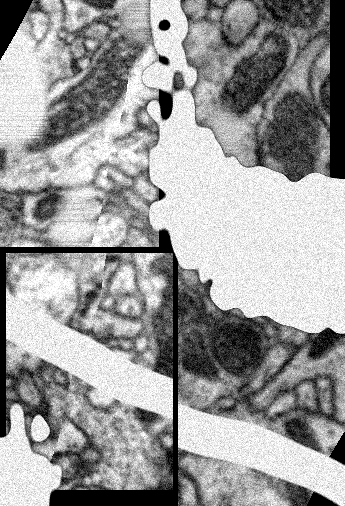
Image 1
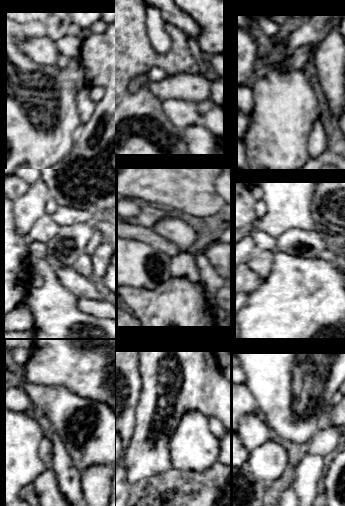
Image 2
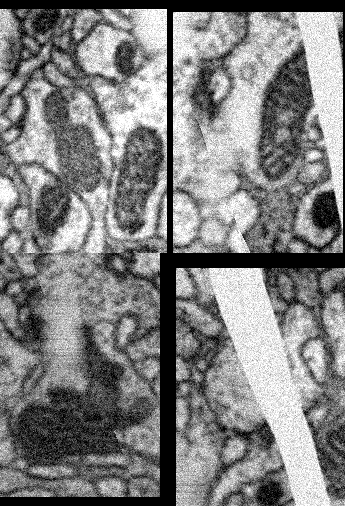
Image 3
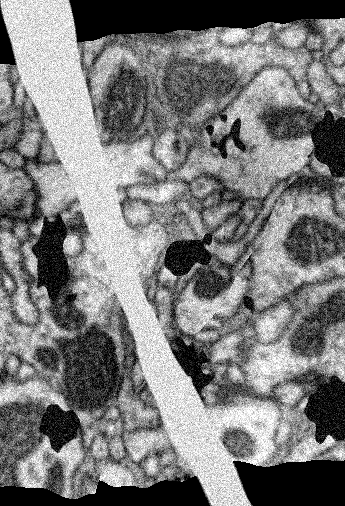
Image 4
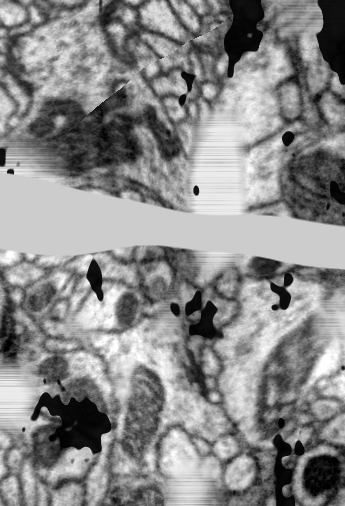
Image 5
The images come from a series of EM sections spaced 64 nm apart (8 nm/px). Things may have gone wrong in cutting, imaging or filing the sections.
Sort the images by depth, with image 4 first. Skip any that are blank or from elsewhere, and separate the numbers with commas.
4, 2, 5, 3, 1

